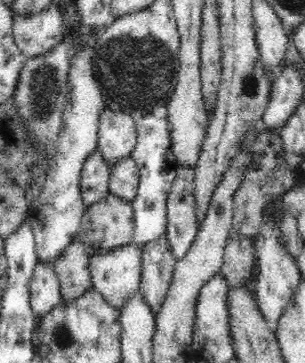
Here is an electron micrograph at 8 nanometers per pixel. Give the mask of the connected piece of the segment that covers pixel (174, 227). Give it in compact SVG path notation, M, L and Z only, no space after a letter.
M177 164L176 177L166 204L166 237L177 260L187 254L199 232L195 217L194 190L194 168Z

